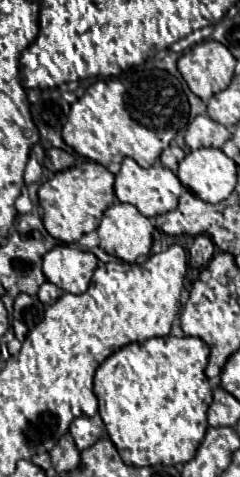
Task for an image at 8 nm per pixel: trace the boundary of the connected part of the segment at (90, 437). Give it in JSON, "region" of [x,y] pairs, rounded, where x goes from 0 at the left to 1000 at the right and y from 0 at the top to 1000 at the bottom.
{"region":[[[413,868],[392,874],[325,874],[292,891],[292,912],[308,916],[325,945],[350,945],[392,933],[425,916],[433,901],[438,891]]]}

